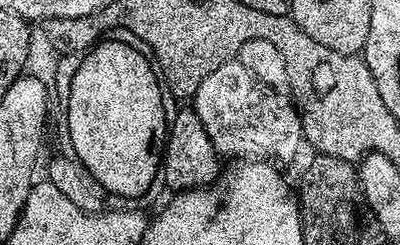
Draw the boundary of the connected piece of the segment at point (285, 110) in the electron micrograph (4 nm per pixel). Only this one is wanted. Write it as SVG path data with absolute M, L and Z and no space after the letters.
M237 59L226 61L201 81L192 98L192 108L208 132L219 156L234 159L292 160L302 148L302 118L289 101L280 99Z

